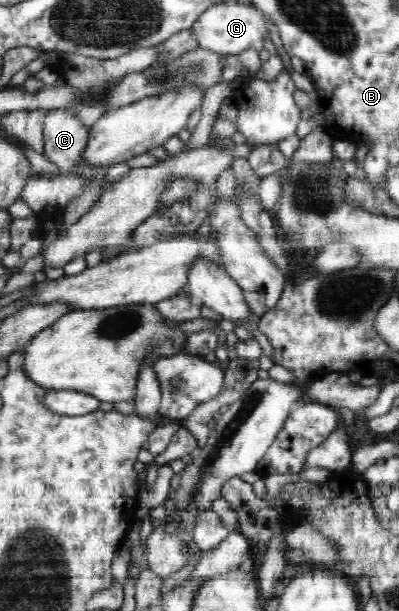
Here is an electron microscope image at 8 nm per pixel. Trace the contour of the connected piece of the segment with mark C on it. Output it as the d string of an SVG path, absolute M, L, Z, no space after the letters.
M68 109L48 112L43 123L43 155L66 173L82 164L81 156L88 146L89 130Z

